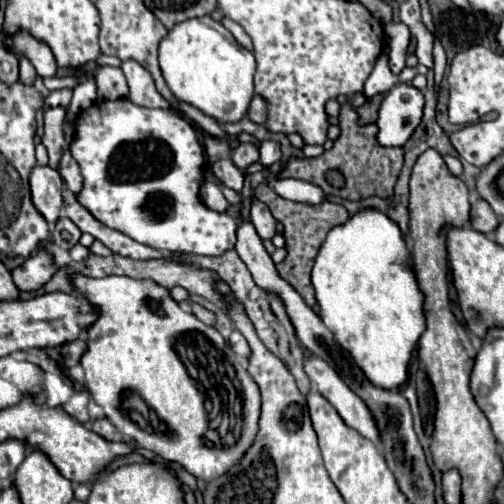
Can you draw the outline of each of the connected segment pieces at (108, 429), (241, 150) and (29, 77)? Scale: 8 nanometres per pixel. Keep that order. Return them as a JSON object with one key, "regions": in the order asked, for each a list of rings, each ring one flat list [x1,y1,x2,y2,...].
{"regions":[[[108,418,94,420,94,422,92,422,92,430,94,430,96,434,100,434,102,438,106,438,106,440,114,440,114,442,120,442,120,440,122,440,122,434,118,432,118,428,116,428]],[[240,144,232,150,232,160,240,170,246,170,250,164,258,162,258,148,254,144]],[[18,54,18,62,20,62,18,82,20,82,20,84,26,84,26,86,34,84,34,80,36,80,36,70,34,70,32,62,30,62,26,56,20,56,20,54]]]}

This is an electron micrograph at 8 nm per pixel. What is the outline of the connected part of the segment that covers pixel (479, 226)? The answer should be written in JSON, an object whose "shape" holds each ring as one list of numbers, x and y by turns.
{"shape":[[480,198,480,200,476,200,476,202,472,204,470,224,472,224,474,230,484,232,484,234,490,234,490,232,494,232,494,230,498,228,500,220,498,220,498,216,492,212,490,204]]}

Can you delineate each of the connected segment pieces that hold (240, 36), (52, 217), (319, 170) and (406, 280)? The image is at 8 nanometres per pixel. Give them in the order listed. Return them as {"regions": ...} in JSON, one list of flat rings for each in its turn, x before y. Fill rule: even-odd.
{"regions":[[[224,20,224,26,232,32,232,36,246,48,246,50,252,50,252,40,250,40,250,36,244,32,244,28,242,26,238,26,238,24,234,24,232,20]],[[36,166,30,176,30,190,38,212,54,224,62,210,62,176,50,166]],[[350,102,340,106,340,136,336,138,334,146,326,150,318,158,290,158,284,166,284,172,280,172,280,178,300,178,312,184,318,184,326,194,338,196,342,200,364,200,370,196,380,196,380,198,390,198,392,188,398,180,398,174,402,170,404,162,404,148,384,148,376,144,376,124,366,124,362,126,358,122,358,114,352,108],[328,170,340,170,346,178,344,188,332,188,326,182,326,172]],[[362,210,354,214,346,224,328,232,328,238,320,248,312,270,312,284,316,288,322,322,334,334,338,344,352,356,364,376,376,388,384,390,396,390,406,382,412,350,426,328,422,312,424,296,418,288,412,268,404,266,406,258,408,250,400,228,378,210]]]}

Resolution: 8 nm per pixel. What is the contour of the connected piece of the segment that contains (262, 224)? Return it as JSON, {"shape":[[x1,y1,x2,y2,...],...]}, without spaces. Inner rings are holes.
{"shape":[[252,196,252,206,250,206,250,220,252,220,252,224,254,224,254,228,256,228,260,238,268,238,270,240,276,234,274,216,270,214,268,206,262,204,260,200,256,200,254,196]]}

